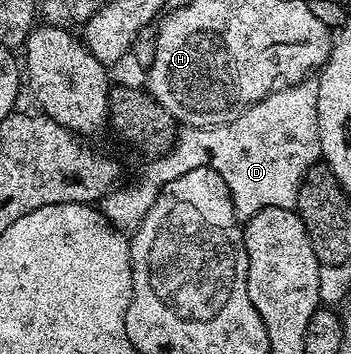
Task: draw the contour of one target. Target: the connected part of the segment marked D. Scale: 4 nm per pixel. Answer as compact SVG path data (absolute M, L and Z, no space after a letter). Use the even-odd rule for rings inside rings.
M307 79L296 85L288 85L284 89L275 89L267 97L245 109L236 119L223 125L211 125L209 129L183 128L177 134L177 141L171 149L162 157L153 158L149 162L150 166L139 175L138 181L132 182L131 185L123 184L121 187L116 187L107 197L103 197L100 211L119 233L133 234L157 199L158 192L167 183L205 165L215 169L224 179L234 204L234 214L240 219L248 219L264 207L294 209L298 204L298 188L304 175L312 166L319 164L321 155L322 148L318 134L318 83L317 80Z

